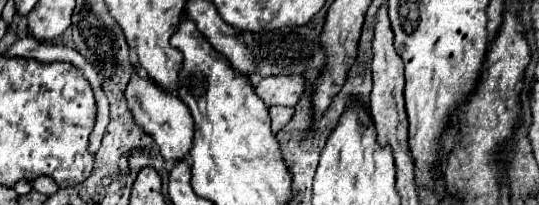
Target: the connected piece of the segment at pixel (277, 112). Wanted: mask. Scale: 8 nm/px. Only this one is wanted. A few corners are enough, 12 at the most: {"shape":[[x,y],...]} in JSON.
{"shape":[[270,107],[272,131],[282,129],[292,117],[292,107]]}

